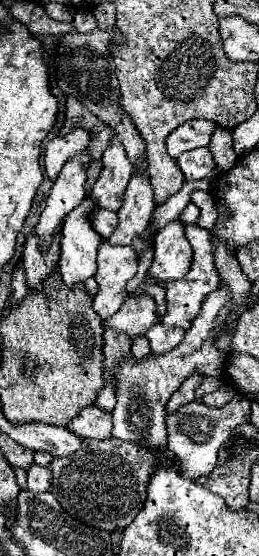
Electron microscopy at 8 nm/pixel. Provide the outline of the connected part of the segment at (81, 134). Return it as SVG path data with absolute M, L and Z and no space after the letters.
M77 128L67 136L57 136L55 140L45 144L45 170L51 180L57 178L59 170L67 162L67 158L73 158L75 154L83 152L85 146L89 144L87 140L87 130Z

